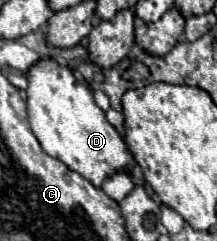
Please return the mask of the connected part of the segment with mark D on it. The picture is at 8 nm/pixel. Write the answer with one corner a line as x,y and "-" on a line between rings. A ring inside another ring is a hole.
46,57
28,69
26,79
28,121
42,149
50,157
60,159
70,171
80,173
96,187
100,187
102,181
118,169
132,167
132,155
124,139
108,123
106,113
94,103
94,95
88,83
76,81
72,69

